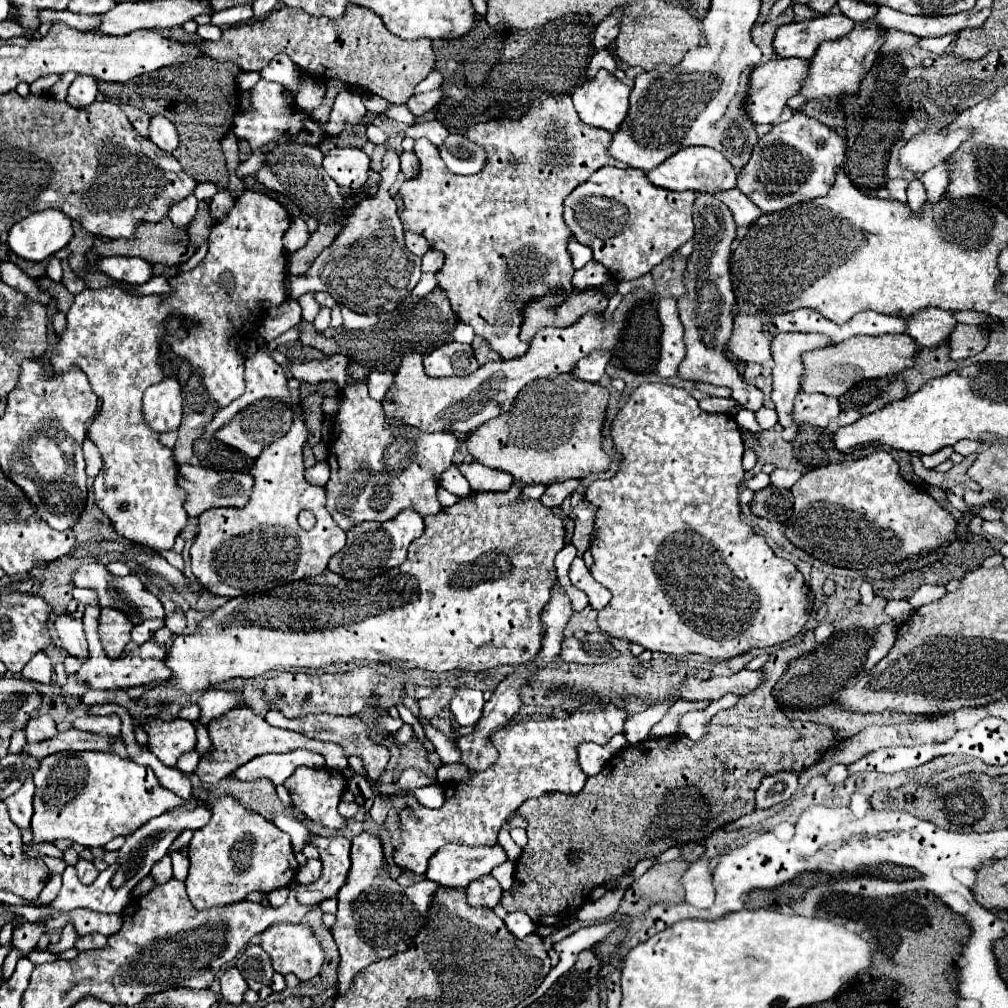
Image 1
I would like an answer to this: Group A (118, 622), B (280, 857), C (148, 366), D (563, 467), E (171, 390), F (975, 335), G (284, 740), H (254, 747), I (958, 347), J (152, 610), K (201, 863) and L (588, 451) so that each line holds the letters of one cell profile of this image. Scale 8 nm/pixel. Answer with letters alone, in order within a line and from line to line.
A
B K
C
D L
E
F I
G H
J

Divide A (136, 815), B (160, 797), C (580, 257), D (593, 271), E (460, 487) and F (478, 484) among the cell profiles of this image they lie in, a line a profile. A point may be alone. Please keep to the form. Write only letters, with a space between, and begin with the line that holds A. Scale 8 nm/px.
A B
C
D
E
F

